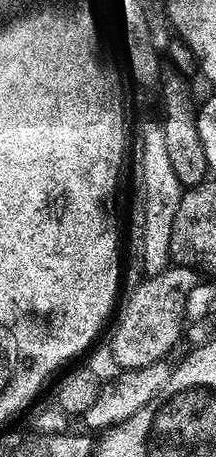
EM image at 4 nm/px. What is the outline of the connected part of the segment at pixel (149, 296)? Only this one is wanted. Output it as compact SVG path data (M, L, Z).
M170 265L160 274L142 279L143 282L123 307L118 317L118 327L108 343L121 370L150 366L169 356L181 333L184 333L188 295L198 283L195 274L197 272L191 267Z

